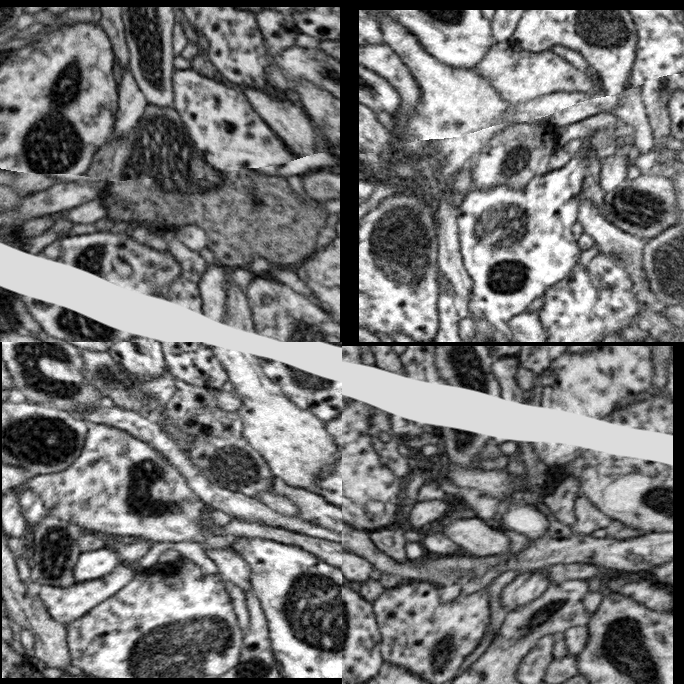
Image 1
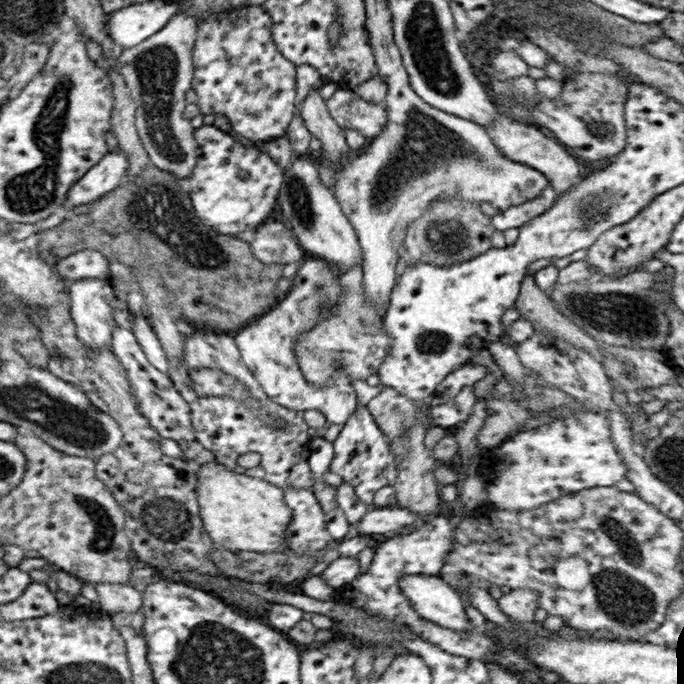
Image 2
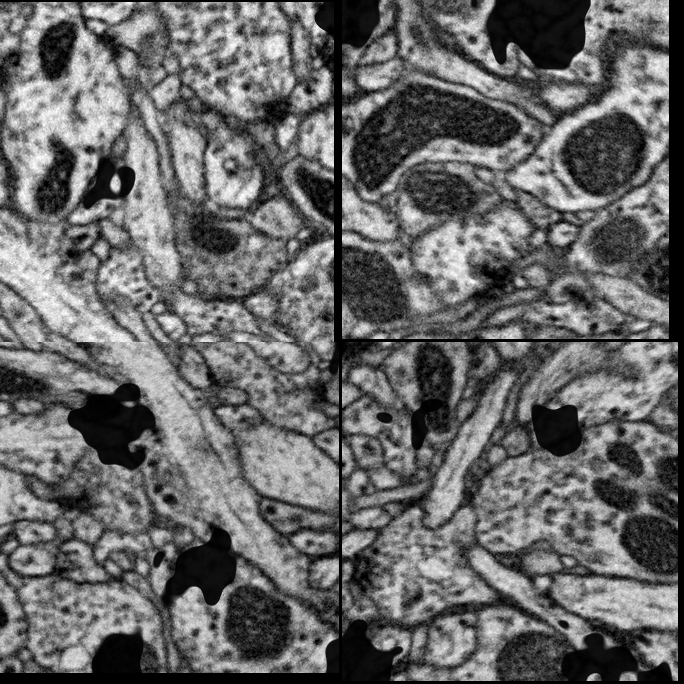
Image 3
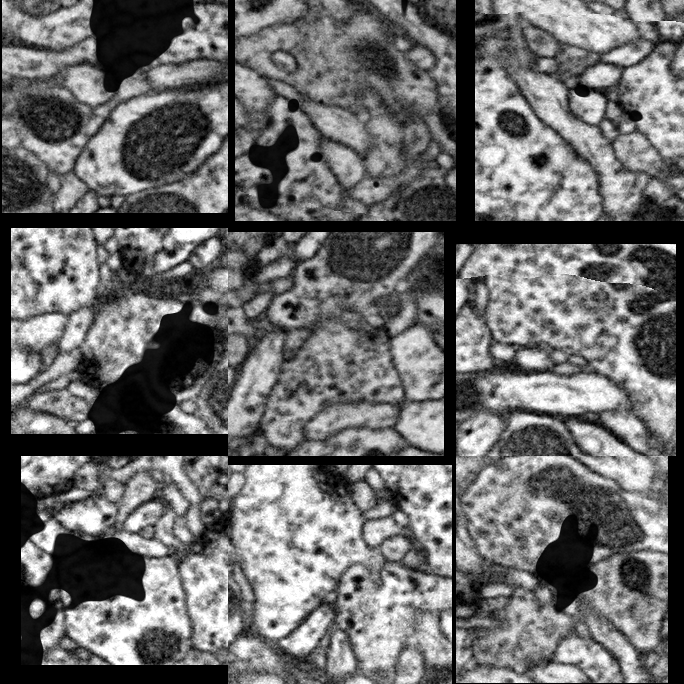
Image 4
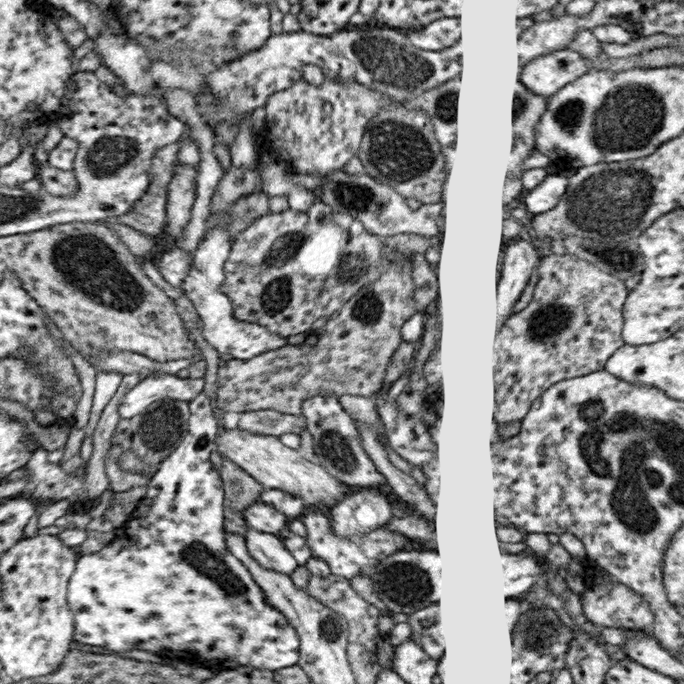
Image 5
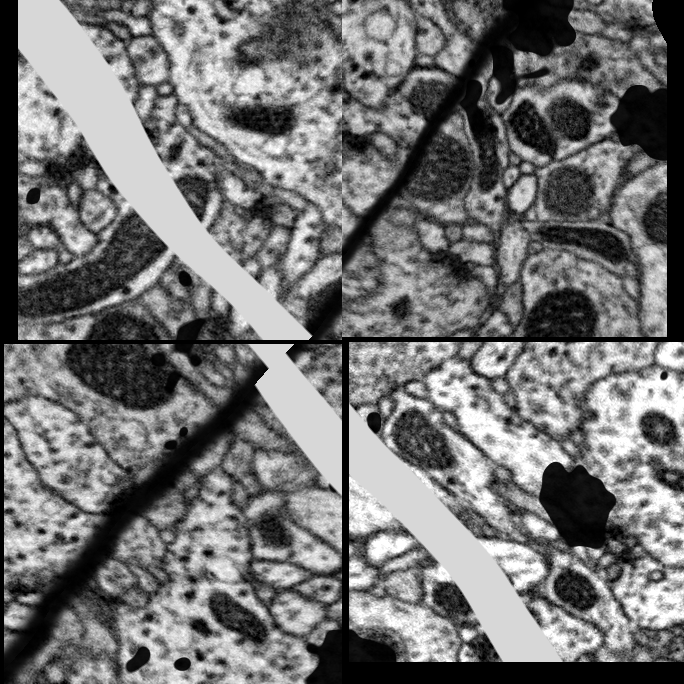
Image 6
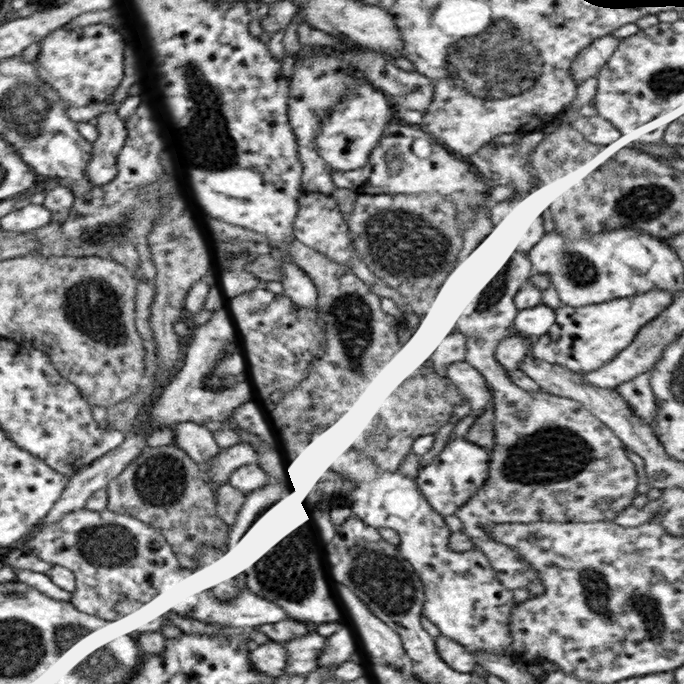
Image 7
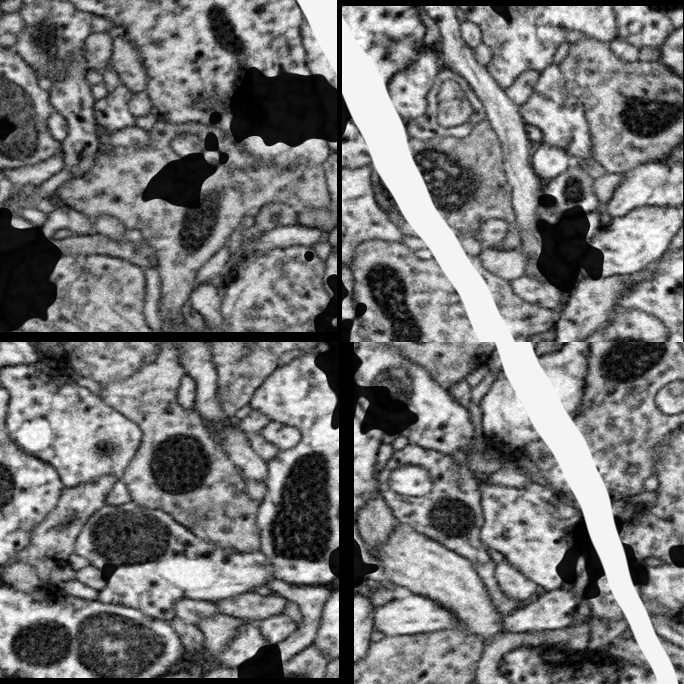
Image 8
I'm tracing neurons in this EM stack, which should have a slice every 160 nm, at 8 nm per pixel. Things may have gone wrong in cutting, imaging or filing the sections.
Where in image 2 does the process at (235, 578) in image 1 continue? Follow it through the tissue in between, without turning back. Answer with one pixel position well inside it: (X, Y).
(112, 597)

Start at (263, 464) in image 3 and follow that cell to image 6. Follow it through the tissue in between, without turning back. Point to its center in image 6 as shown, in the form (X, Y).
(358, 508)

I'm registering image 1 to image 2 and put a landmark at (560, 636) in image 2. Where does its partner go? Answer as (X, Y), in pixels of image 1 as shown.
(622, 551)

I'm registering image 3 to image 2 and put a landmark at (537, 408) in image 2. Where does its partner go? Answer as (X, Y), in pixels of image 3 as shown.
(559, 357)

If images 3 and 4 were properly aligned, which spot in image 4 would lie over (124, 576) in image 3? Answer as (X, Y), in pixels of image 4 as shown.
(156, 550)

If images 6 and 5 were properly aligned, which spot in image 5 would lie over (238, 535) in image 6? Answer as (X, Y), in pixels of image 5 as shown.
(211, 482)

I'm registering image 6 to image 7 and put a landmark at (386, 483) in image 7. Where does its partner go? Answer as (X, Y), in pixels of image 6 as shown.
(446, 359)

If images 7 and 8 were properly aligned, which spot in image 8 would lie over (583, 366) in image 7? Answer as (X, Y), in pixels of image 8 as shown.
(628, 270)

